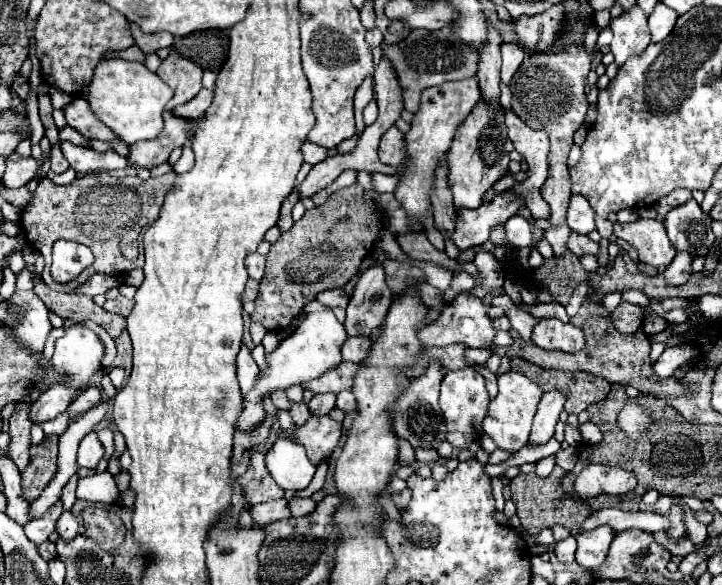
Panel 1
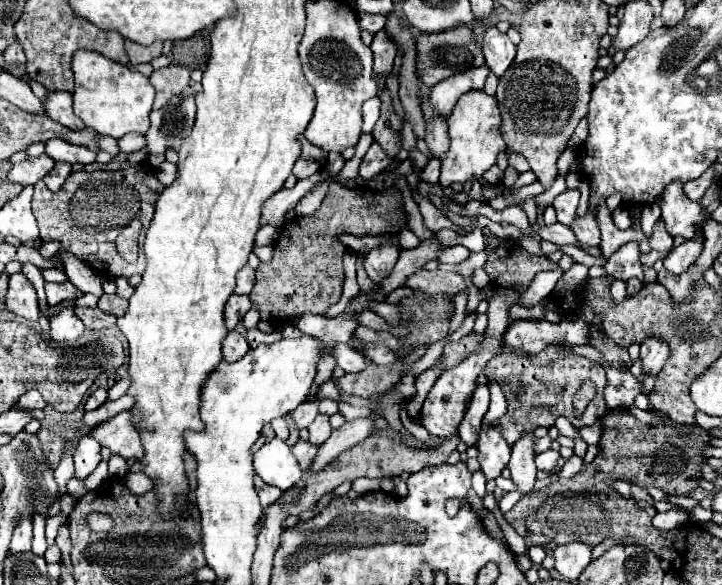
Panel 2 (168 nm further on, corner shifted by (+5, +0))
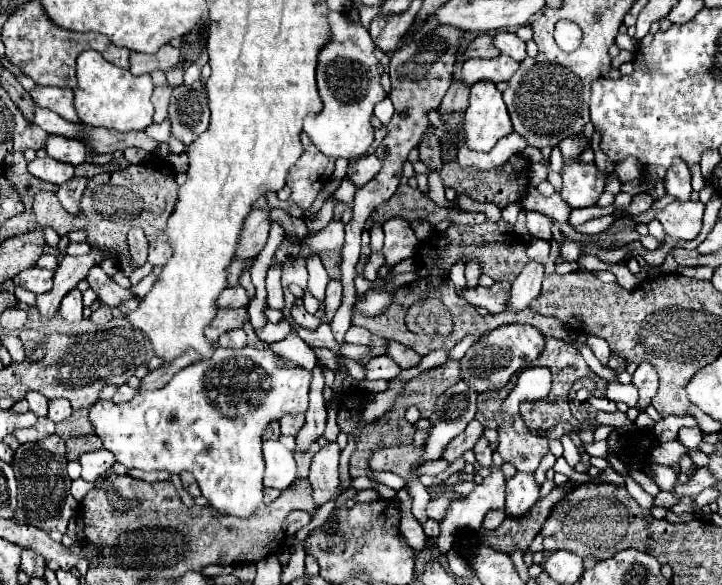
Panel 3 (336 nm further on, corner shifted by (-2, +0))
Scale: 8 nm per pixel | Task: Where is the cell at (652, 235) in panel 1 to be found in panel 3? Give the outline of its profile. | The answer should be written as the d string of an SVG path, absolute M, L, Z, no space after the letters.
M672 202L664 210L656 214L656 218L662 222L666 236L676 238L676 240L694 240L698 232L702 230L702 214L704 214L704 204L698 202L686 202L678 204Z

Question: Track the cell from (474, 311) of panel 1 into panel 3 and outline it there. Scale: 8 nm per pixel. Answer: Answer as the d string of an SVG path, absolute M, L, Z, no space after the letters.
M352 326L348 332L346 332L346 338L344 342L350 342L350 344L370 344L370 332L366 328L358 328L358 326Z

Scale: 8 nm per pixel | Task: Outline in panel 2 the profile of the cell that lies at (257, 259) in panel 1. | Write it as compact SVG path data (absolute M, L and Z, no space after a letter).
M247 264L237 272L237 286L233 294L251 294L253 286L255 286L255 270Z

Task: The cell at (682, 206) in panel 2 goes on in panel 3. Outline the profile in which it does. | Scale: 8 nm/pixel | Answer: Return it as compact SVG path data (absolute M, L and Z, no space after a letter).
M674 160L674 164L668 168L664 176L664 186L666 194L670 194L678 202L688 202L690 200L690 170L682 160Z

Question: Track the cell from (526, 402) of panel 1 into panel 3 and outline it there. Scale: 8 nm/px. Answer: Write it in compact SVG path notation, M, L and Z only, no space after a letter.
M492 466L490 474L484 478L480 486L474 488L472 494L466 496L464 502L452 502L446 518L440 522L440 536L436 544L440 554L448 554L452 550L456 530L482 526L482 520L488 510L504 510L506 508L506 478L500 466Z

